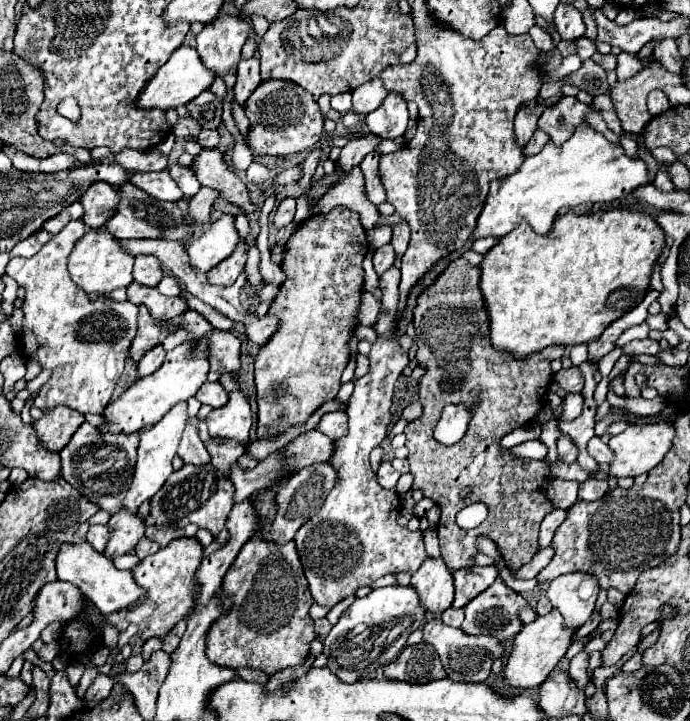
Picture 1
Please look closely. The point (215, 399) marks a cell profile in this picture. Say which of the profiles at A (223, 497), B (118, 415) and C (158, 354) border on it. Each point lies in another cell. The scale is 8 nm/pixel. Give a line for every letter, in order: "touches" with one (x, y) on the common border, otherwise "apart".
A: apart
B: touches (198, 388)
C: apart

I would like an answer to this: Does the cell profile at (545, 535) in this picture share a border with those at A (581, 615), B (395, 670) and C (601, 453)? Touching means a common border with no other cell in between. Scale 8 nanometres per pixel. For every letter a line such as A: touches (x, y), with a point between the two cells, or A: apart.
A: apart
B: apart
C: apart

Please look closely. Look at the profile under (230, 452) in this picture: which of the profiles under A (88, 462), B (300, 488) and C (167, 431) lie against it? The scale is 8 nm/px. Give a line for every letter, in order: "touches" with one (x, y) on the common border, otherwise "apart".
A: apart
B: apart
C: apart

